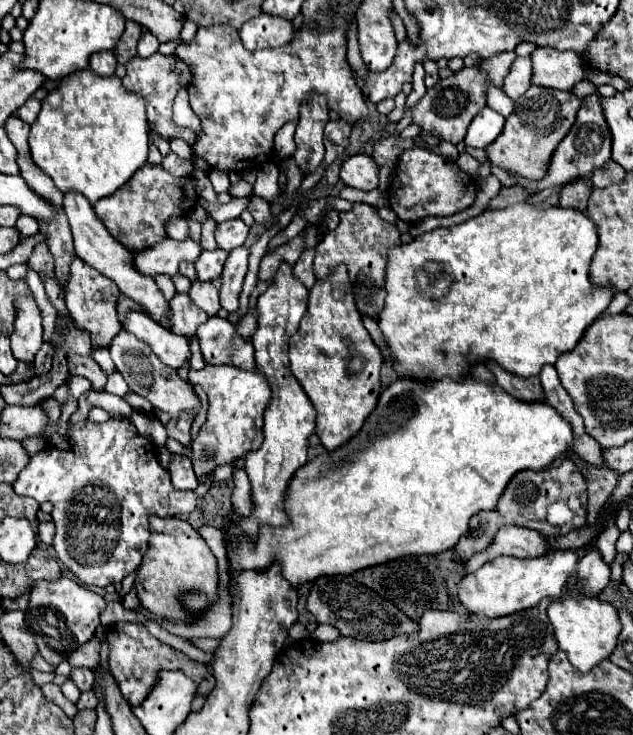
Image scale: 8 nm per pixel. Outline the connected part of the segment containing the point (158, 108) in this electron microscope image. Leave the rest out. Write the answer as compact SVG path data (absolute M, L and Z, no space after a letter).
M155 52L149 58L137 56L135 60L129 60L125 64L125 68L127 68L127 76L123 78L123 86L125 86L125 90L137 92L137 94L141 94L147 100L147 122L151 124L153 132L157 132L163 140L181 138L187 144L193 144L197 140L195 132L175 126L173 110L171 110L173 98L177 96L179 88L181 86L189 86L189 82L191 82L191 70L187 68L187 64L179 62L177 56L161 56L159 52Z

